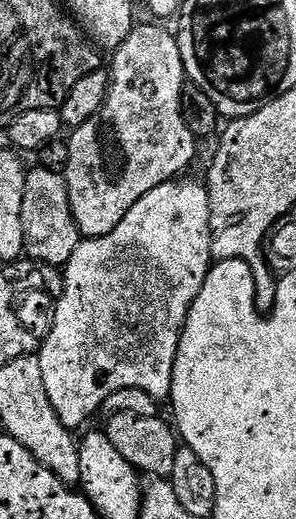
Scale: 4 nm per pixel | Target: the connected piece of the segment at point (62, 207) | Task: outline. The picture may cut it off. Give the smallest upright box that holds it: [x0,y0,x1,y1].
[21,165,81,267]

